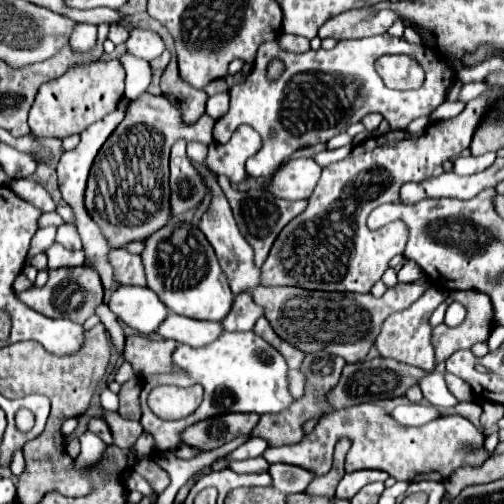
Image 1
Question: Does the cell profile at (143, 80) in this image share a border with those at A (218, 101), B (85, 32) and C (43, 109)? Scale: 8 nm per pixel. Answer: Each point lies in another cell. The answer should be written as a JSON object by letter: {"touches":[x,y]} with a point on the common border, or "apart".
{"A":"apart","B":"apart","C":{"touches":[124,77]}}

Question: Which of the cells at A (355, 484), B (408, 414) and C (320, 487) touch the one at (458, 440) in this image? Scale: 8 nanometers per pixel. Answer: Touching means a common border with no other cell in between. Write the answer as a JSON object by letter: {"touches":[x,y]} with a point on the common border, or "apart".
{"A":{"touches":[369,469]},"B":{"touches":[410,425]},"C":{"touches":[344,461]}}

